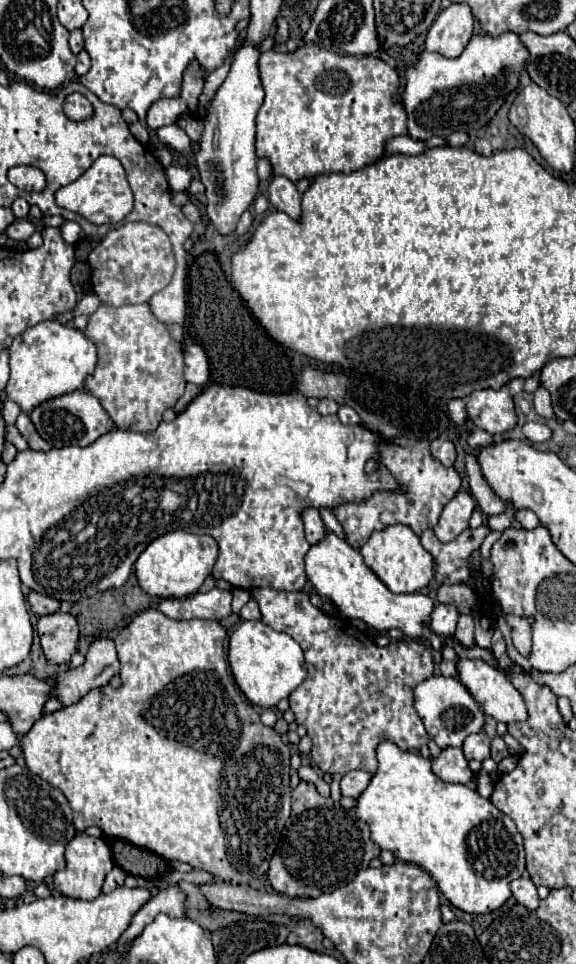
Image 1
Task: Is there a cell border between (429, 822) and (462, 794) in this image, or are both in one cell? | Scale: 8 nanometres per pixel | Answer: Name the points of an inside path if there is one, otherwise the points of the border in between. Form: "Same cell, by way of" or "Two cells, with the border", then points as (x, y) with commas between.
Same cell, by way of (440, 802)

